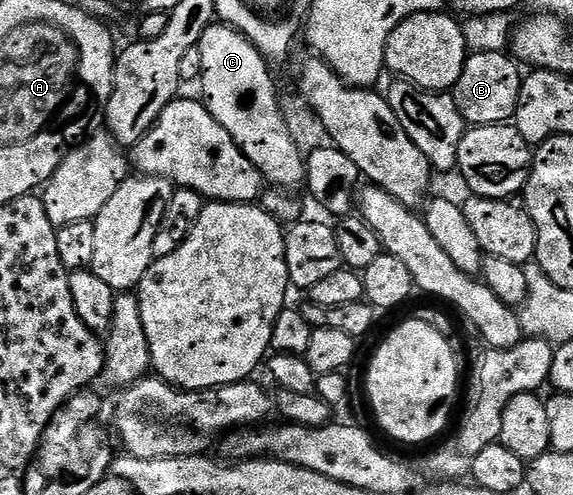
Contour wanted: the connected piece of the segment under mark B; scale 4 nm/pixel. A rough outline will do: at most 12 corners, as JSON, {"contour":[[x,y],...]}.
{"contour":[[470,52],[451,91],[466,126],[516,118],[522,66]]}

